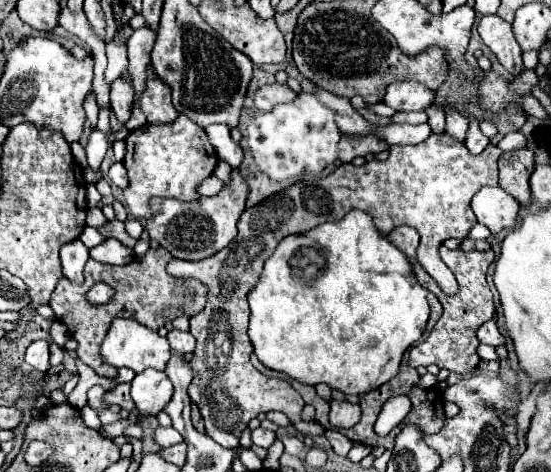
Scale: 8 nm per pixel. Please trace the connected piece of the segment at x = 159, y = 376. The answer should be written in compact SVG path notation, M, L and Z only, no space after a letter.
M145 369L131 381L131 397L141 413L157 415L171 399L173 383L165 371Z

